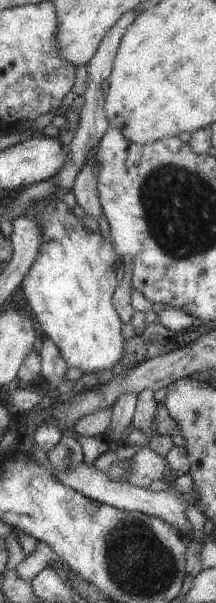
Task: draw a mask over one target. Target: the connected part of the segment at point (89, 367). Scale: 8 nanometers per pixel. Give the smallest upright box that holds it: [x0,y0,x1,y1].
[22,197,126,374]

